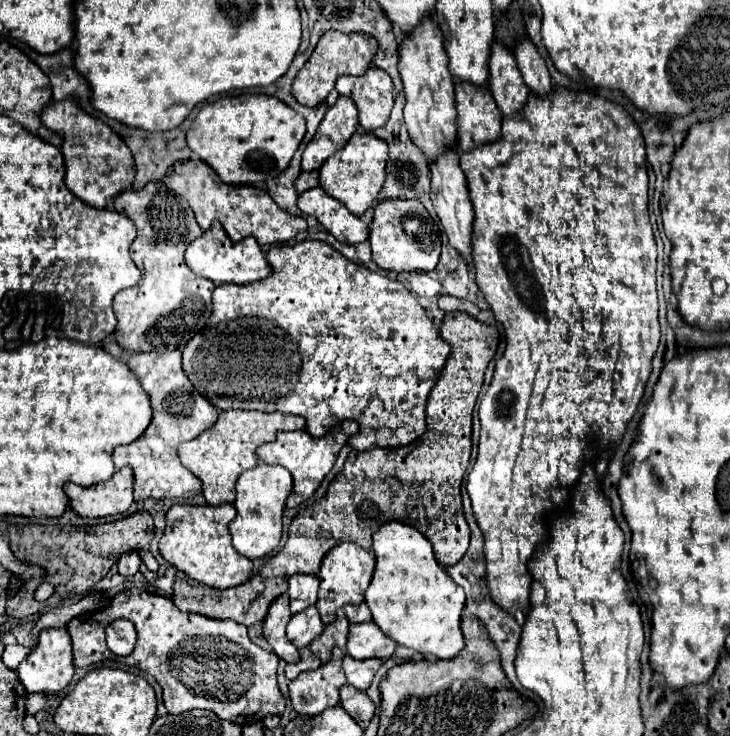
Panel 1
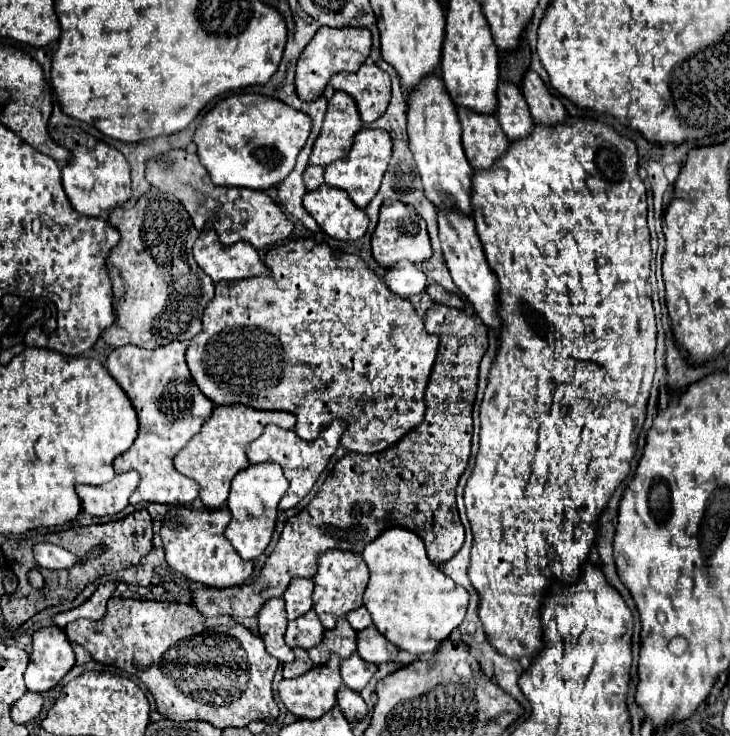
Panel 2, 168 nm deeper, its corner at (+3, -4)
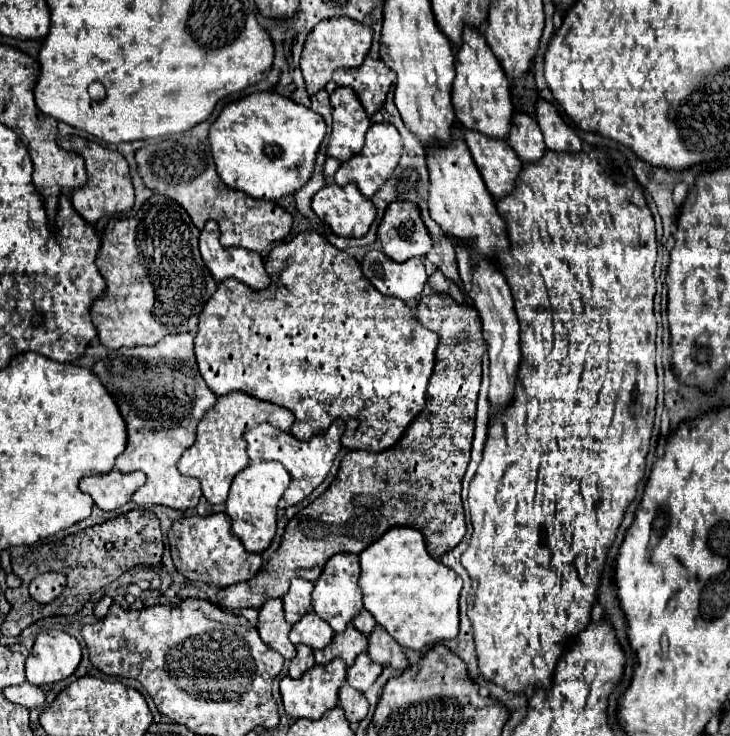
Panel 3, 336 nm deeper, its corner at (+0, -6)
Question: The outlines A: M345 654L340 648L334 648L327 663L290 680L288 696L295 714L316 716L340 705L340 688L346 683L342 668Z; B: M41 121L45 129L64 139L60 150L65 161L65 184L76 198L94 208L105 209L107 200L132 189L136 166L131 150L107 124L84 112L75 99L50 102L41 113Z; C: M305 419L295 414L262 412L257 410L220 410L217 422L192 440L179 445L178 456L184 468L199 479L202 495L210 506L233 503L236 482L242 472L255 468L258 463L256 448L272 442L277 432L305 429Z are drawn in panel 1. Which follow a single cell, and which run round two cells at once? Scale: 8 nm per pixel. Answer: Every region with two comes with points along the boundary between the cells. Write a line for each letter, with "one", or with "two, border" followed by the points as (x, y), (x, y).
A: one
B: one
C: one

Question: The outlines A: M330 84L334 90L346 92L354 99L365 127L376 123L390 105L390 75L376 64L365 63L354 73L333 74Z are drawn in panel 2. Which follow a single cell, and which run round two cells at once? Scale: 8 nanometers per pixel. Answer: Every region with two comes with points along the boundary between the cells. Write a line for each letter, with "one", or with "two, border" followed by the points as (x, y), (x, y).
A: one

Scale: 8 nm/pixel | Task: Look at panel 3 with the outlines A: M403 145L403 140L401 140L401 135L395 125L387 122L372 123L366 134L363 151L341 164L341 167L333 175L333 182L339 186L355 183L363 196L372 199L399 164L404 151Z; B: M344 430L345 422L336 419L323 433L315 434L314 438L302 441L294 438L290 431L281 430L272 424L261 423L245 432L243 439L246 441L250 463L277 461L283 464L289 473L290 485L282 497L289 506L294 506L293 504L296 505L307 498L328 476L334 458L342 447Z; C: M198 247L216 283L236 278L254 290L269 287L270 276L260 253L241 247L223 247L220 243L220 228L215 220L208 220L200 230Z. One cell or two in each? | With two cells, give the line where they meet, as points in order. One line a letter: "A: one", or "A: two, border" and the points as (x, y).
A: one
B: one
C: one

